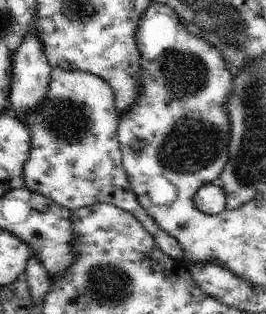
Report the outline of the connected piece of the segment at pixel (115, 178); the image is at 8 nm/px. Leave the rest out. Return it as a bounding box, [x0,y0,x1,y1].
[23,67,183,261]

